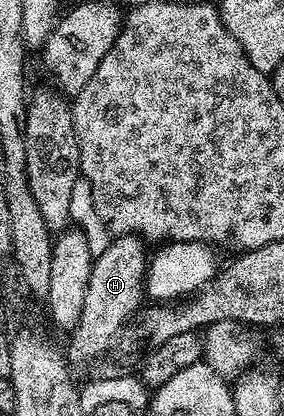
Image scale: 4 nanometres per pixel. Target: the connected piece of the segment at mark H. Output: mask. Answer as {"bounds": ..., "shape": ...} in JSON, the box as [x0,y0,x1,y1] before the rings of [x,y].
{"bounds":[65,235,148,366],"shape":[[[134,235],[116,236],[102,255],[92,260],[81,319],[70,330],[71,342],[65,345],[65,356],[72,366],[98,362],[115,345],[127,322],[139,312],[145,301],[148,260],[148,246],[142,237]]]}

